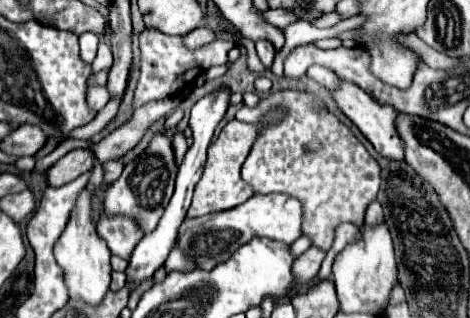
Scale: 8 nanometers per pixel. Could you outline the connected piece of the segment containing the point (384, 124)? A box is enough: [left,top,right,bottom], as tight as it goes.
[333,82,405,160]

